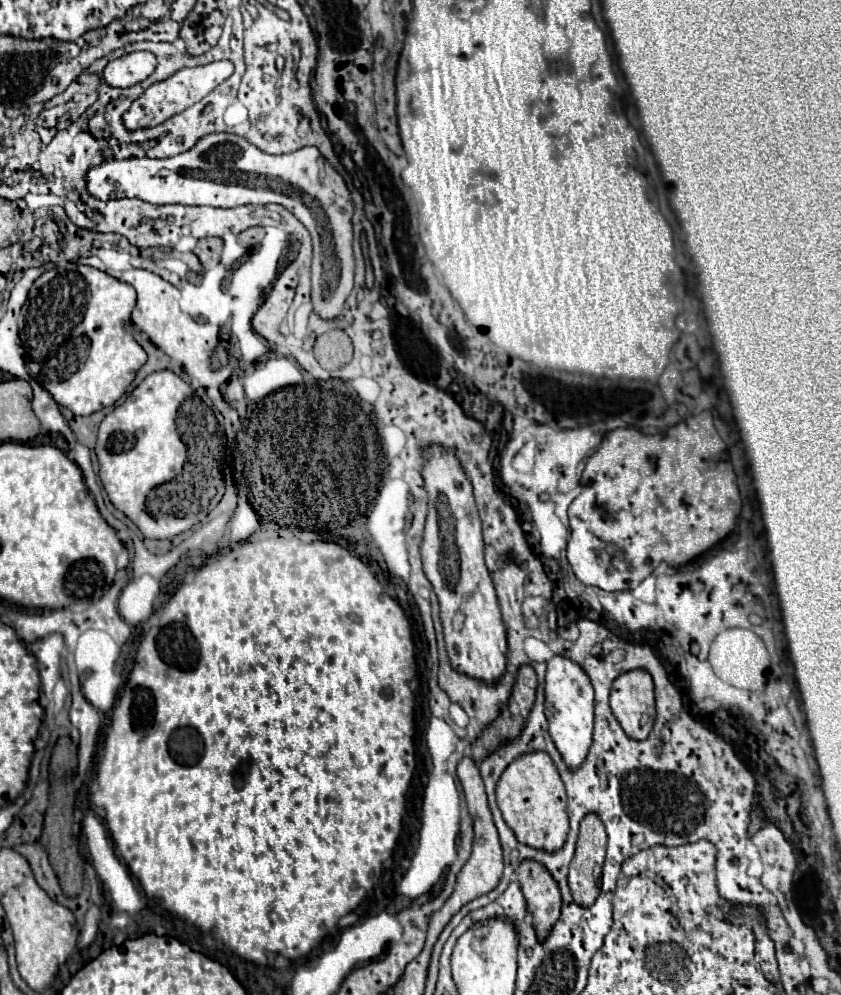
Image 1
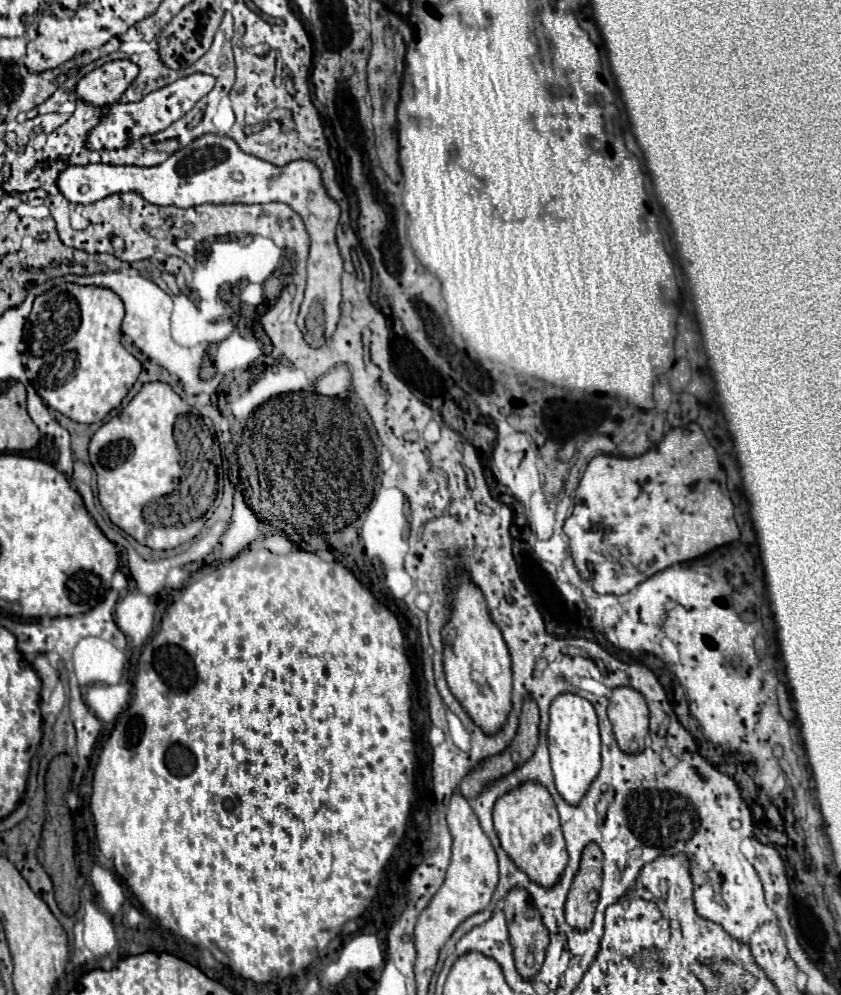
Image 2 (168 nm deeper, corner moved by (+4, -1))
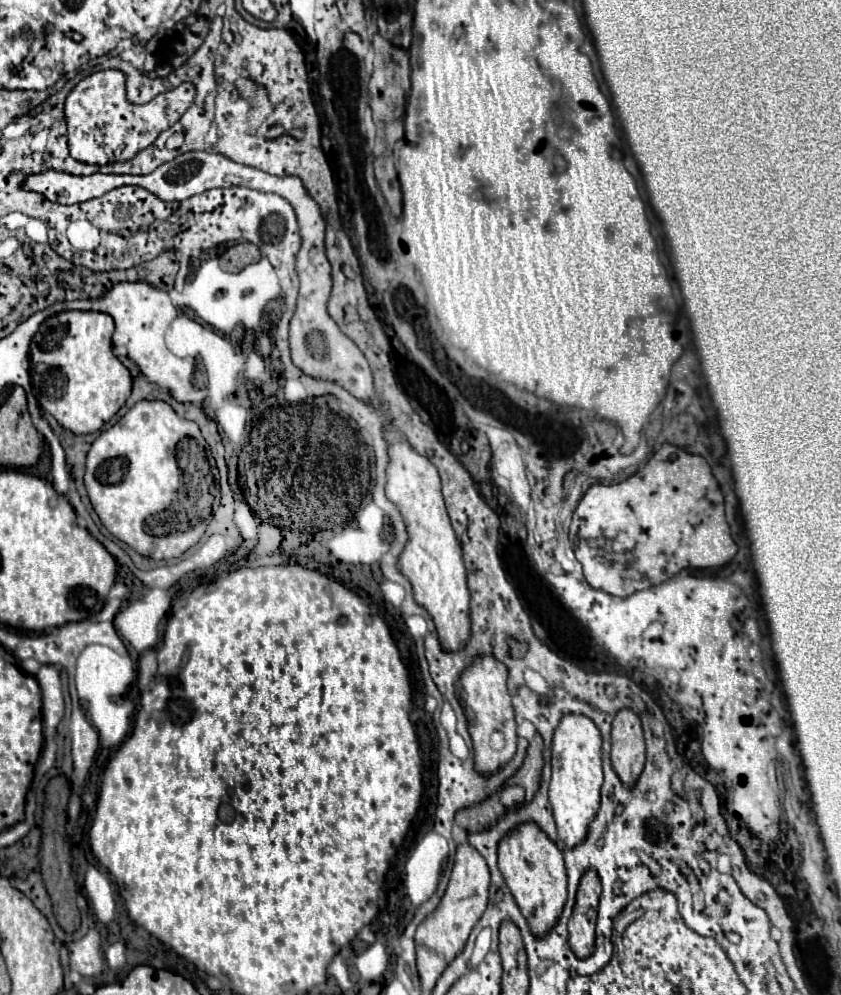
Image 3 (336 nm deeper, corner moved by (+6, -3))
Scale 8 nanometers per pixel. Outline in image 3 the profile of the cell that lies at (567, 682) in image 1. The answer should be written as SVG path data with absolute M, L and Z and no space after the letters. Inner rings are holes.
M567 715L561 719L553 737L553 779L549 785L549 803L557 823L557 833L567 849L585 841L589 823L599 811L601 803L601 733L595 723L583 715Z

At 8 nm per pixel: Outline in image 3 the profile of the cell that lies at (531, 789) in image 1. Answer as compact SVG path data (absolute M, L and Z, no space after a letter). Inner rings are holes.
M535 823L519 825L499 845L499 871L533 935L545 937L555 927L567 899L567 873L561 849Z

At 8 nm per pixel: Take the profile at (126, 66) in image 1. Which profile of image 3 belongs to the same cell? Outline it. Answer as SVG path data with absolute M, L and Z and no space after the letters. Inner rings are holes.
M99 71L81 79L65 101L65 119L71 157L89 165L129 161L149 147L157 135L181 119L195 99L193 83L157 95L145 105L131 105L125 99L125 75L119 71Z

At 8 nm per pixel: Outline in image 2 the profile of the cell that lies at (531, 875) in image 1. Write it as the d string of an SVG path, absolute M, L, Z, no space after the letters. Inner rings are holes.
M513 887L507 897L505 897L505 905L503 911L507 915L507 925L509 925L509 935L511 935L511 943L513 943L513 955L515 955L515 963L517 963L517 971L525 977L525 979L533 979L533 975L541 969L543 959L545 959L545 949L549 945L549 937L547 937L547 927L543 925L543 917L539 917L539 909L535 909L527 897L525 889Z

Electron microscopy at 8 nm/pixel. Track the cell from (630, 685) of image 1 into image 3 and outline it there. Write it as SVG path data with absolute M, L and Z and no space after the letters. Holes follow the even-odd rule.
M623 709L613 717L611 731L611 765L619 779L633 787L645 767L645 739L641 719Z

